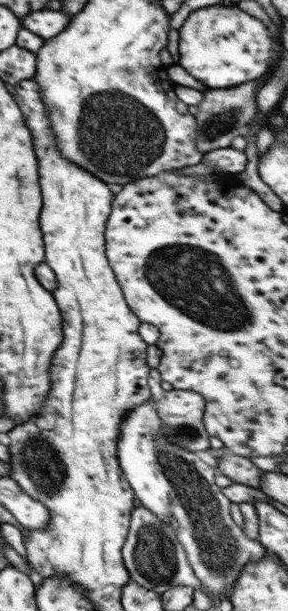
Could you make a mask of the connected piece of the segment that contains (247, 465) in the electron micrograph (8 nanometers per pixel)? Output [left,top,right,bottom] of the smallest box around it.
[217,452,263,488]

